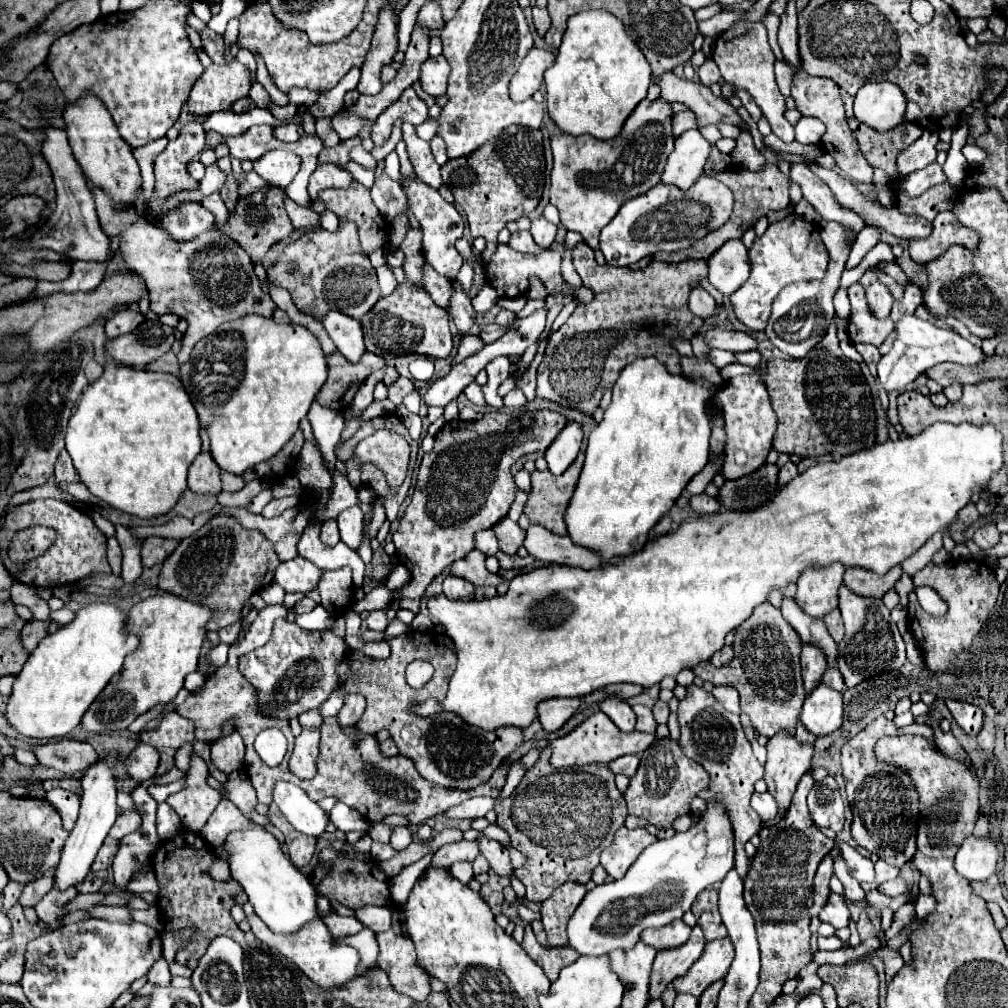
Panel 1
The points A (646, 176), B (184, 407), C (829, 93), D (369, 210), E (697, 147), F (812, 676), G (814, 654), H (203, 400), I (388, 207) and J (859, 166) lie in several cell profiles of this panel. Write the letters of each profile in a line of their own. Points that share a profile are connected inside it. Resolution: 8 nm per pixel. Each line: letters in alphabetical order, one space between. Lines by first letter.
A
B
C J
D
E
F G
H
I

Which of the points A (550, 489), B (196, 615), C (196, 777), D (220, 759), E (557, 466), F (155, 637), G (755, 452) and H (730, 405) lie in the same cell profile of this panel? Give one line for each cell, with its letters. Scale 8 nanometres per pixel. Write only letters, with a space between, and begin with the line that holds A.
A
B F
C
D
E
G H

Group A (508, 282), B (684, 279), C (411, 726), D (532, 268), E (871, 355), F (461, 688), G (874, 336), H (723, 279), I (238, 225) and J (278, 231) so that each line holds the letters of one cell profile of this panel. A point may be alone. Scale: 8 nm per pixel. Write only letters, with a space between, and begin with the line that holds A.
A D
B
C
E
F
G
H
I J

